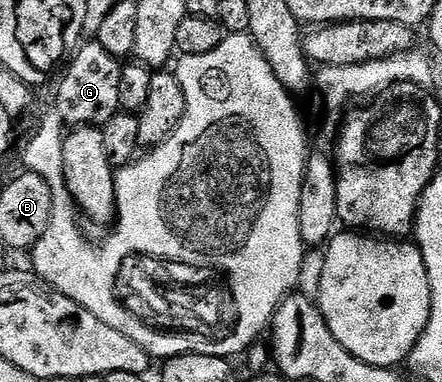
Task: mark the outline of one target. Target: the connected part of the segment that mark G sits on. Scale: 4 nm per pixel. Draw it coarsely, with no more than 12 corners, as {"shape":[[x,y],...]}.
{"shape":[[96,41],[73,52],[58,83],[67,128],[120,111],[123,64]]}

